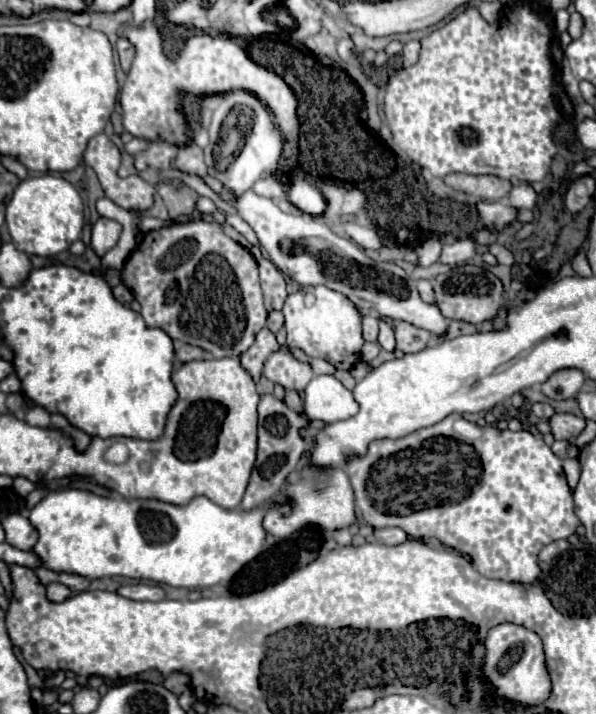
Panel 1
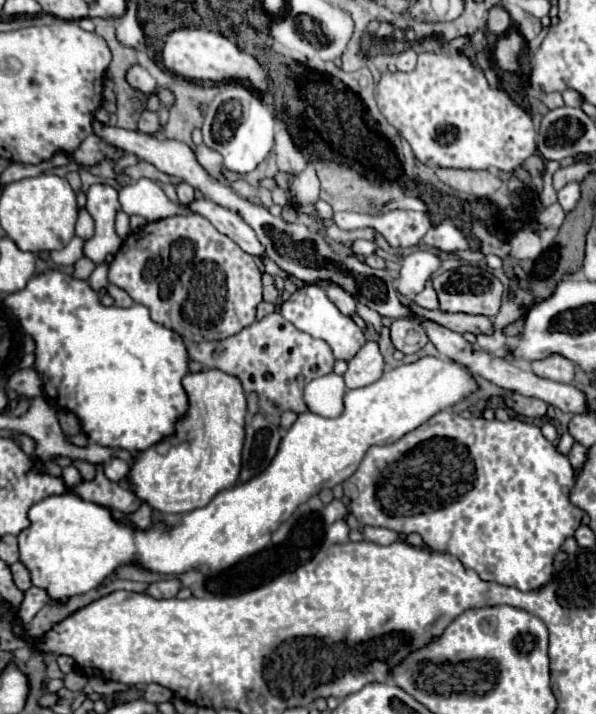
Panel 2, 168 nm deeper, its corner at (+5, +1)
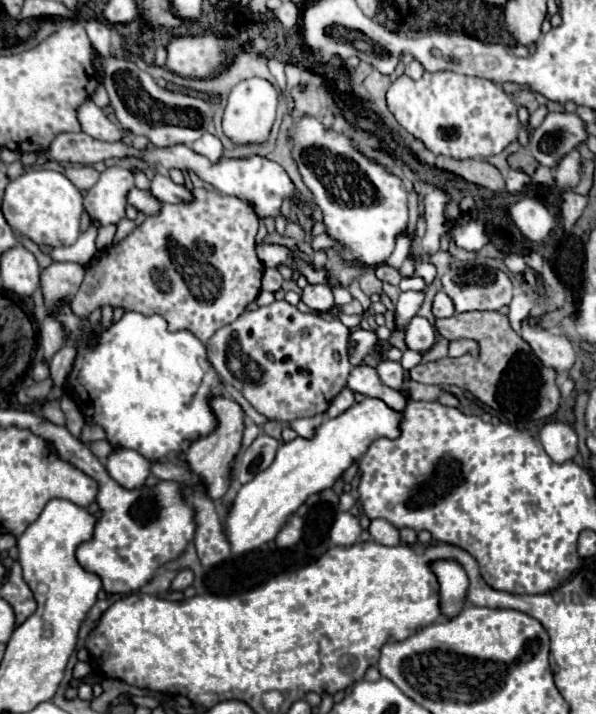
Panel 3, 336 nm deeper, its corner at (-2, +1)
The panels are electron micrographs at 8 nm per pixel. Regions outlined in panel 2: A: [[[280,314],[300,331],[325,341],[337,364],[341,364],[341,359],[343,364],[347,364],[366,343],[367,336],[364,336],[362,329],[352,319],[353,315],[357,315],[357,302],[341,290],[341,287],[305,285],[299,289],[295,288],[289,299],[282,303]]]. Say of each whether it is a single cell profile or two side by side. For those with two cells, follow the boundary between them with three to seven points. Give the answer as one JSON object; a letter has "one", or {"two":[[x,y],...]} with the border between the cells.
{"A":{"two":[[323,286],[324,292],[334,305],[343,314],[351,318]]}}

